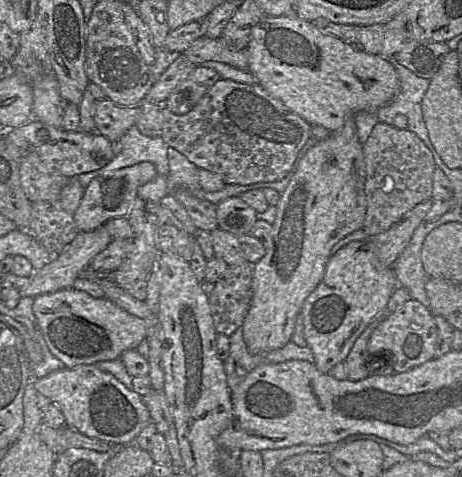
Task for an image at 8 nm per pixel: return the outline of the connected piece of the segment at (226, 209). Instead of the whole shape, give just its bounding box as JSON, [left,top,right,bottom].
[216,197,257,237]

